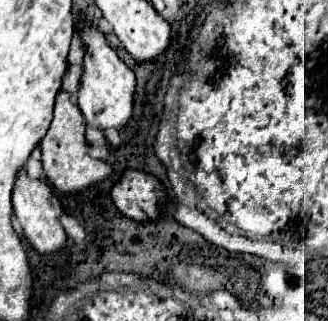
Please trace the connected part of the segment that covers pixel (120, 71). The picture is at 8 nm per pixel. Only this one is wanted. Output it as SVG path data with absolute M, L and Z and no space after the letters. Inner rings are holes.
M89 22L75 24L75 30L81 36L81 42L85 46L83 56L83 74L79 80L77 90L77 104L85 116L87 126L107 130L107 128L121 128L131 120L133 112L133 92L135 92L135 74L131 68L125 66L125 62L117 56L113 48L107 46L103 32Z

